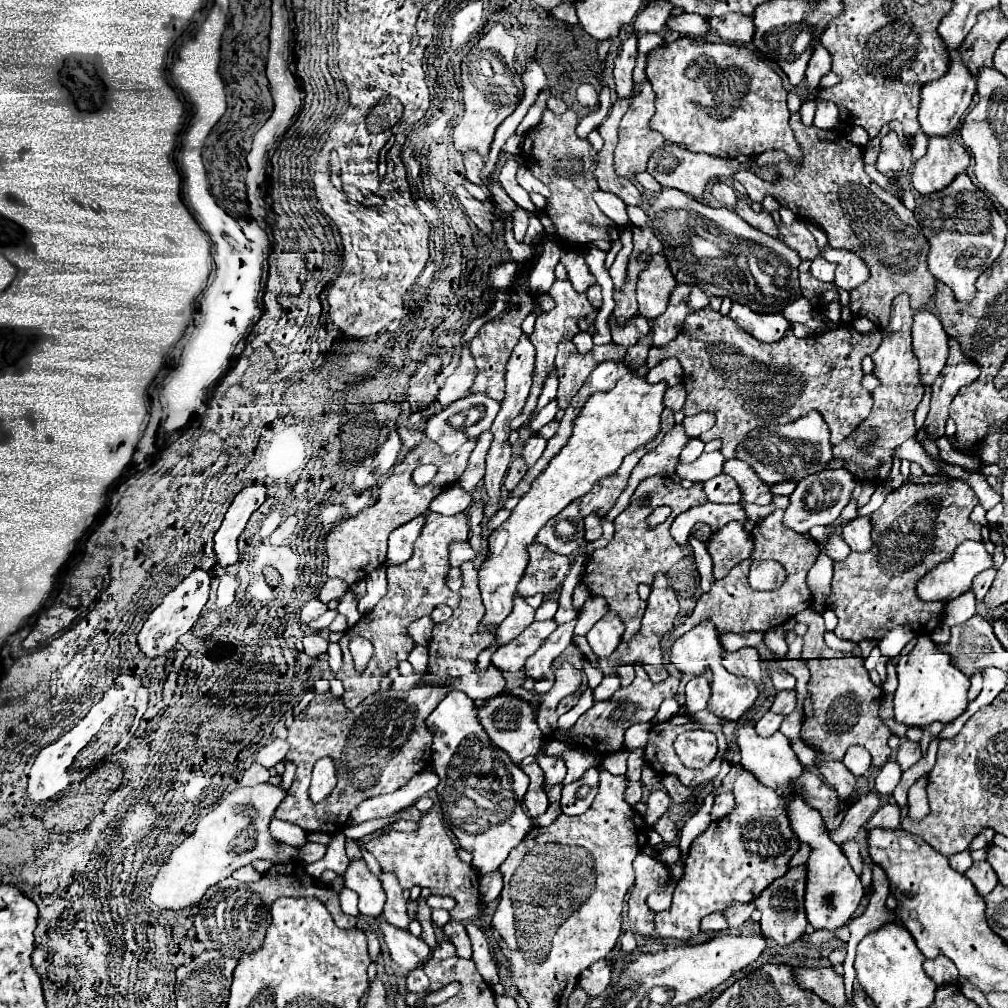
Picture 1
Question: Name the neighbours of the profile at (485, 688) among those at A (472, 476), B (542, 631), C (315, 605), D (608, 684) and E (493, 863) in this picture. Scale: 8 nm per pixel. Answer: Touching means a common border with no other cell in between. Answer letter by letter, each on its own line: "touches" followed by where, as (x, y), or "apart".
A: apart
B: touches (498, 667)
C: apart
D: apart
E: touches (463, 691)

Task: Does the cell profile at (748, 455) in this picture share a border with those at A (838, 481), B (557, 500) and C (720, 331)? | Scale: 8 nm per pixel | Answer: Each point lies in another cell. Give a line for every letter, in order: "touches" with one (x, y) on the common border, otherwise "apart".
A: touches (811, 474)
B: apart
C: touches (805, 415)

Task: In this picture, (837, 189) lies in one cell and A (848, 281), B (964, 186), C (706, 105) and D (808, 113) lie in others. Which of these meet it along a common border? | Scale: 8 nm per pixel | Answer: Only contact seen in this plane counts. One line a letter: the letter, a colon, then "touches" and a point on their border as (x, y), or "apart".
A: touches (857, 256)
B: touches (928, 243)
C: touches (783, 151)
D: touches (802, 120)

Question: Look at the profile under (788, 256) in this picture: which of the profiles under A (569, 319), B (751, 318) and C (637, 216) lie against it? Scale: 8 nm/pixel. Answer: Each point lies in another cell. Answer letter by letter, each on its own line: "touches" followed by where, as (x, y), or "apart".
A: apart
B: touches (754, 310)
C: touches (647, 216)

